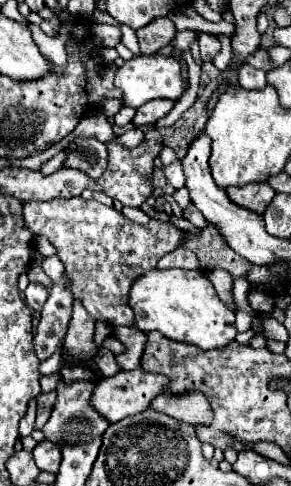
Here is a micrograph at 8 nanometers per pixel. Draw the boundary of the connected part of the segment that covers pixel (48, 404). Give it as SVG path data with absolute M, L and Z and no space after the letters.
M50 390L46 394L40 394L36 398L38 402L38 416L36 416L36 426L34 428L42 428L46 422L48 422L48 416L54 408L54 402L56 402L56 390Z

